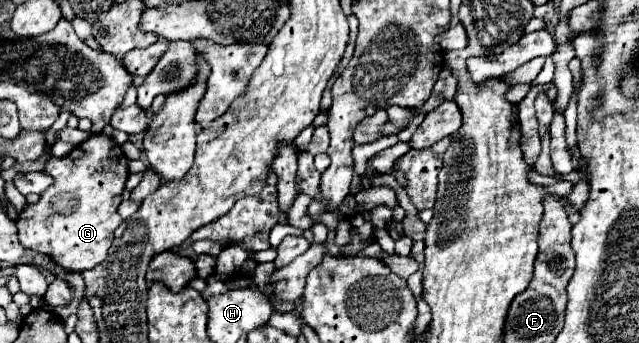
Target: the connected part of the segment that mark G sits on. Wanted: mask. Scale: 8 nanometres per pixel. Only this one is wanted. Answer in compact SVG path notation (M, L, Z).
M92 135L80 147L76 147L70 155L62 159L50 157L46 173L52 175L56 183L40 195L38 203L28 204L20 213L20 217L16 219L20 243L28 249L52 257L58 265L70 271L86 271L96 267L98 263L106 259L108 249L114 241L114 231L122 223L122 217L116 211L116 207L122 201L124 183L128 177L128 161L122 149L112 141L112 137Z

